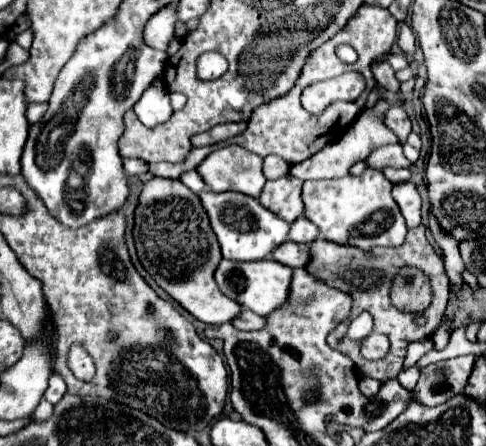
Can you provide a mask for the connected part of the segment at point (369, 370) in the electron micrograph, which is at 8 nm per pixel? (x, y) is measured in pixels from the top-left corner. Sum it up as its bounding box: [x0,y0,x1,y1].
[308,226,448,382]

